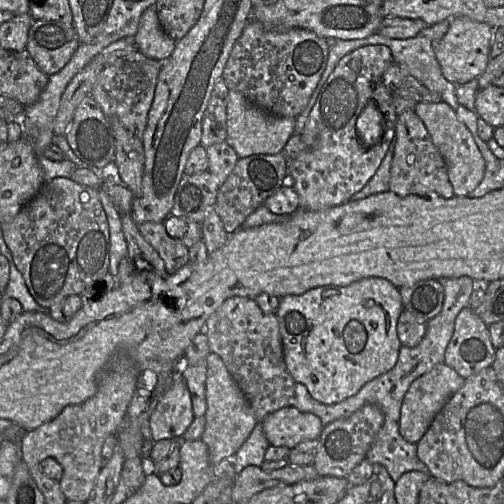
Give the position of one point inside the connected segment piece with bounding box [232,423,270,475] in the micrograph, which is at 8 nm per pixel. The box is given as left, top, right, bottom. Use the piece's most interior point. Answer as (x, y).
(251, 453)

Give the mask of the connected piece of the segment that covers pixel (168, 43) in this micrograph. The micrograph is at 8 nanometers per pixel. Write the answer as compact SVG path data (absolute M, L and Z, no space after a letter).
M155 5L147 8L141 15L134 40L139 52L147 58L166 61L174 51L176 41L162 29Z

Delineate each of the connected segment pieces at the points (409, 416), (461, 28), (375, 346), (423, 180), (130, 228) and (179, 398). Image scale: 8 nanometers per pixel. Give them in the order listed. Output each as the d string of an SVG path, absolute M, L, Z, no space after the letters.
M445 363L436 364L430 371L415 379L407 390L402 403L400 434L403 438L408 442L418 444L435 416L464 385L464 382L465 379Z
M465 16L455 17L447 33L434 42L434 52L444 77L455 85L477 79L486 69L494 28Z
M380 277L281 297L276 316L287 370L318 402L340 403L395 366L402 346L397 322L403 309L399 288Z
M407 110L397 115L395 139L390 170L390 191L401 197L411 194L437 193L444 198L452 198L454 192L444 158L432 142L424 123L414 110Z
M131 214L121 215L122 231L127 243L128 258L138 265L141 273L154 271L155 276L166 277L164 261L157 251L141 235Z
M176 370L172 374L167 390L150 416L152 441L181 438L194 418L187 383L181 370Z

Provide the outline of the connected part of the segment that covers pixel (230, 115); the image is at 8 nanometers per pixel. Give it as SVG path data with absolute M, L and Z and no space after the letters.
M229 90L226 107L226 142L239 158L257 154L282 153L285 144L294 132L296 119L270 114L235 90Z

